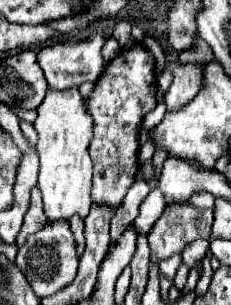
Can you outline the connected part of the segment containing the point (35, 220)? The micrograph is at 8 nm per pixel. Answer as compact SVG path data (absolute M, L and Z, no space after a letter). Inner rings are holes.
M34 186L34 190L32 190L32 200L30 200L30 208L28 208L28 212L26 212L26 216L24 216L24 224L22 224L22 230L20 230L18 238L16 238L16 246L22 246L22 244L26 242L26 238L28 238L30 234L38 232L46 222L48 222L48 220L44 218L44 210L42 210L42 206L40 206L40 192L38 192L36 186Z

